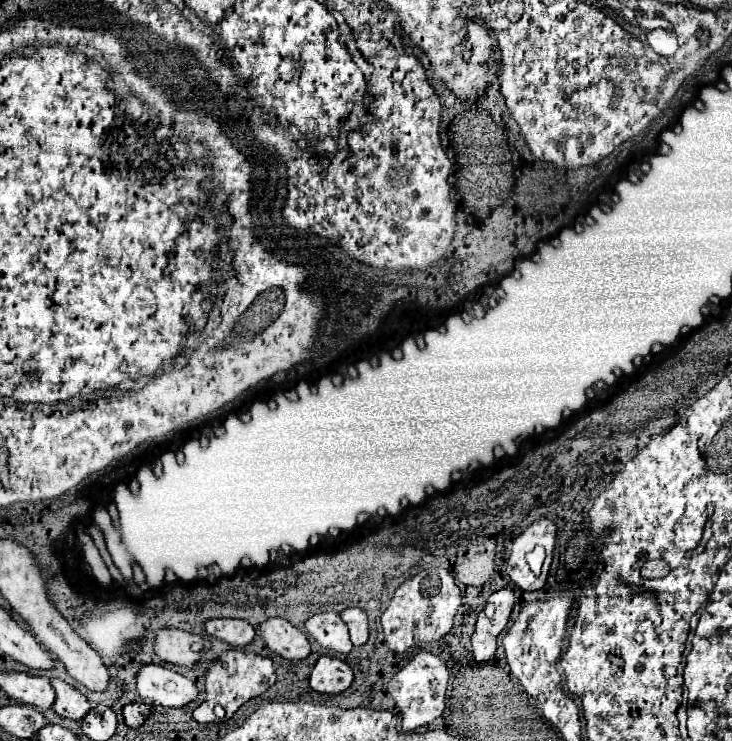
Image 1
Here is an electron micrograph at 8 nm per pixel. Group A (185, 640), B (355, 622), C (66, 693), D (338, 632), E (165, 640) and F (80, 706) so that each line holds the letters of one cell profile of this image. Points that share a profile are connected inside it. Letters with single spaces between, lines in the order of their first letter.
A E
B
C F
D

